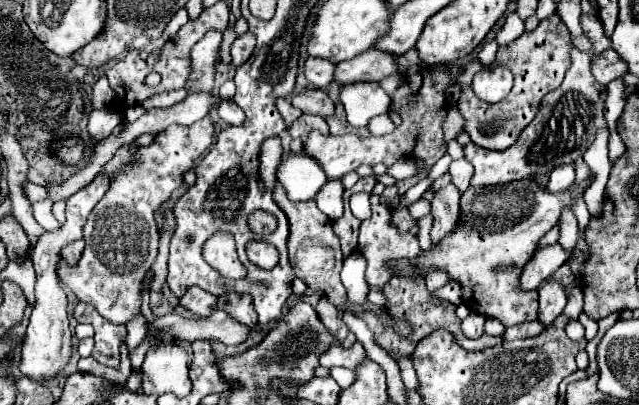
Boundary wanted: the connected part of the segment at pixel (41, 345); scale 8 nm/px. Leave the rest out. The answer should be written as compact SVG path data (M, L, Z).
M99 174L89 186L81 188L77 194L67 198L67 220L65 224L55 232L43 232L39 238L35 250L33 250L33 266L37 272L37 284L35 284L35 296L37 304L31 312L31 324L27 326L23 348L21 348L21 360L19 370L23 374L29 374L31 380L49 378L55 376L69 360L71 356L71 332L69 332L69 318L67 318L67 296L61 288L61 280L57 274L59 262L61 262L61 250L83 238L83 226L89 216L89 212L95 208L95 204L105 196L109 190L111 178L107 174Z

